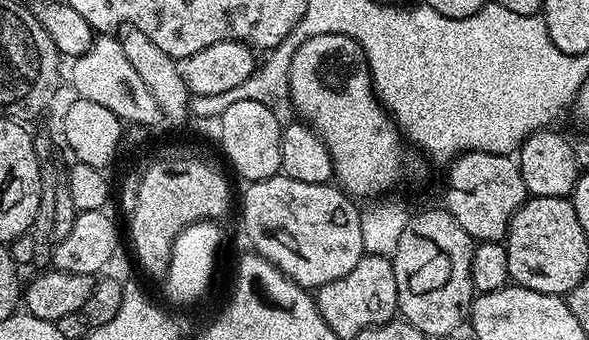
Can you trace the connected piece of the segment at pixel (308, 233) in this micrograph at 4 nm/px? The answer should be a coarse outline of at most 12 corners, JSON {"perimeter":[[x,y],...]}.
{"perimeter":[[333,183],[245,185],[255,253],[317,290],[363,256],[359,205]]}

